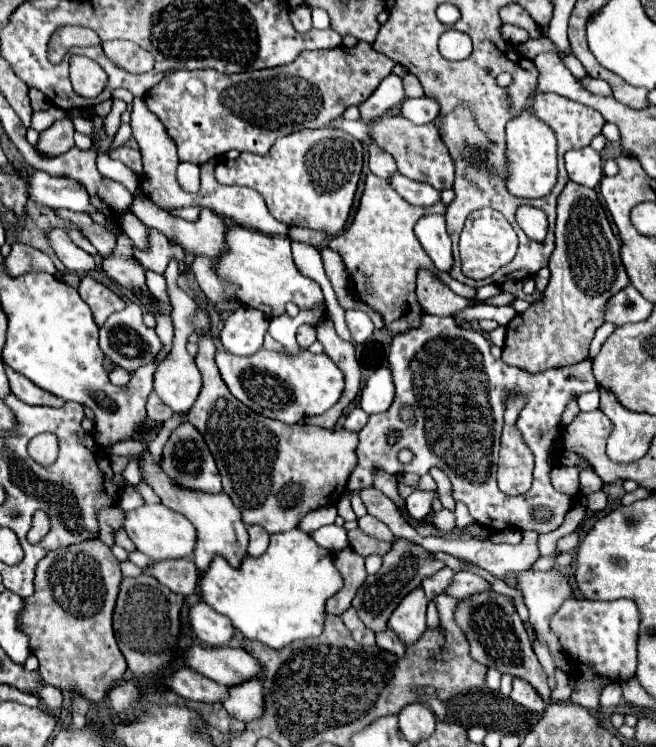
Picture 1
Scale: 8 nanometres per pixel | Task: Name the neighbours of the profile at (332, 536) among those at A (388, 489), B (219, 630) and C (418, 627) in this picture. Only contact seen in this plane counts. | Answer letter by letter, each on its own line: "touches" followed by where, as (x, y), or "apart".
A: apart
B: apart
C: apart

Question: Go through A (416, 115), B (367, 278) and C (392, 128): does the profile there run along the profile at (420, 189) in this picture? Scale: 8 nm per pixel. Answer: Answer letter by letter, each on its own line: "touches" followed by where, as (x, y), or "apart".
A: apart
B: touches (406, 200)
C: touches (418, 181)

